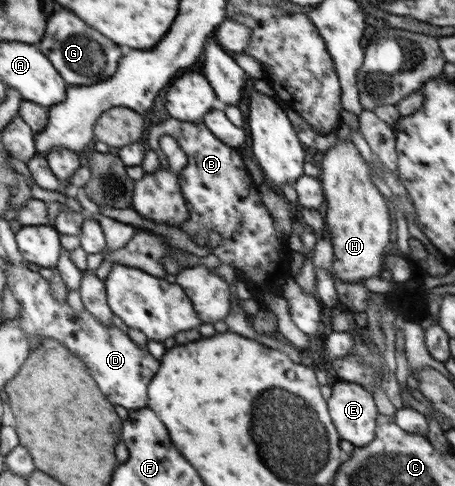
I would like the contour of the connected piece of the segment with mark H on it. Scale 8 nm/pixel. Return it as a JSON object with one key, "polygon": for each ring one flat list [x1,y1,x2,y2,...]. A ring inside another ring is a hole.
{"polygon":[[351,138,340,139,324,152,320,181,325,206,322,209,327,237,333,245,331,274,347,283,363,283,381,271,385,247,391,239,391,217,387,200,371,180,371,170]]}

